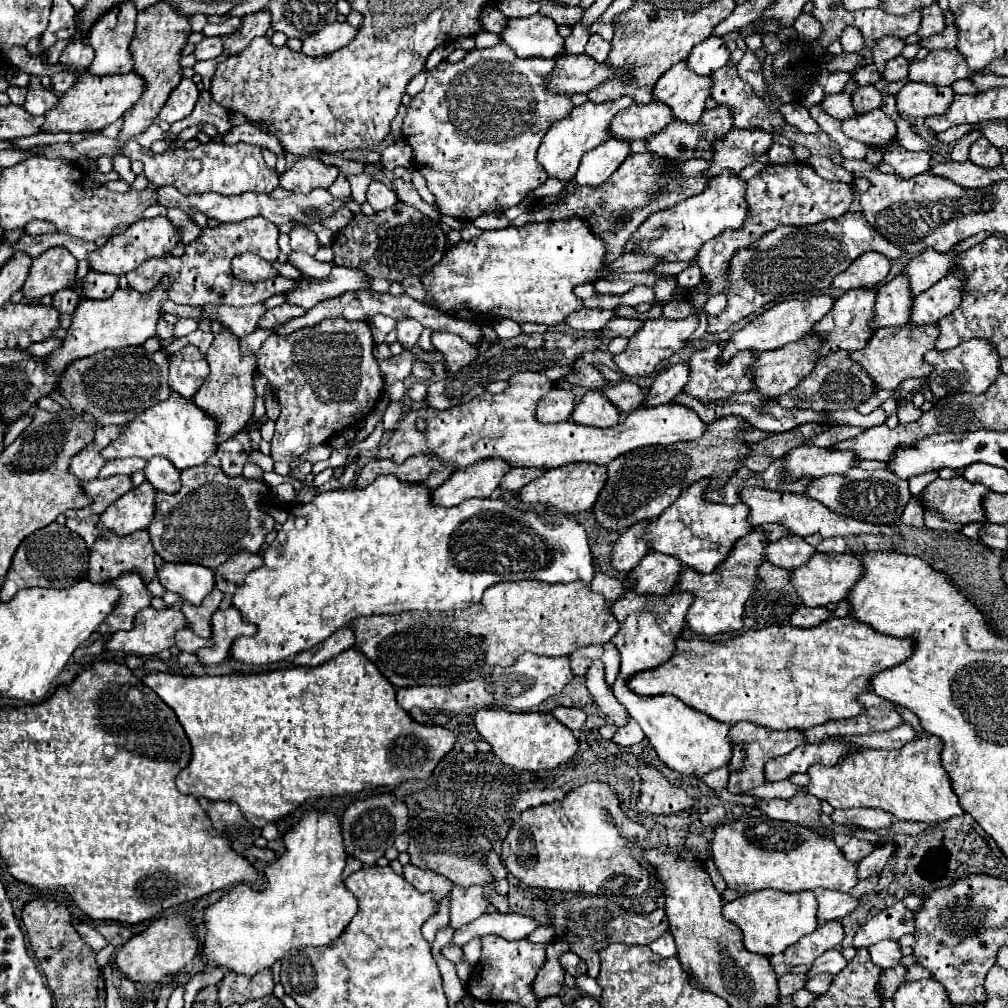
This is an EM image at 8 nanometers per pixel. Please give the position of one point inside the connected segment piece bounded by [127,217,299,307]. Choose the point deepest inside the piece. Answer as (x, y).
(203, 275)

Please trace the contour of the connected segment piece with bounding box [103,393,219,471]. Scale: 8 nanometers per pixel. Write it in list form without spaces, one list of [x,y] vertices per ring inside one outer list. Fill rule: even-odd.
[[[171,393],[167,403],[157,403],[155,407],[149,407],[143,415],[139,415],[135,421],[125,425],[125,431],[115,443],[109,443],[109,447],[103,449],[105,459],[117,459],[117,457],[145,457],[151,459],[155,455],[167,457],[179,471],[197,467],[207,463],[209,457],[217,453],[217,433],[219,423],[215,417],[199,409],[193,401],[183,399],[179,393]]]

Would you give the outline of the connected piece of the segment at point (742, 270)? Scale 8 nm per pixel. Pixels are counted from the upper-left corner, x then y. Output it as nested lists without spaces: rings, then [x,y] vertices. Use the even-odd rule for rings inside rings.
[[[849,211],[849,213],[843,215],[843,219],[819,223],[815,227],[777,227],[775,231],[769,231],[767,235],[763,235],[763,239],[759,239],[759,243],[753,243],[751,247],[739,251],[739,255],[735,255],[735,259],[731,261],[731,267],[729,267],[731,285],[725,291],[725,295],[729,299],[729,305],[719,317],[709,315],[709,329],[707,331],[709,333],[727,331],[727,327],[739,323],[741,319],[759,311],[763,305],[767,305],[771,301],[777,301],[781,297],[791,297],[791,295],[807,293],[807,291],[813,291],[813,289],[829,287],[833,277],[837,273],[845,271],[849,267],[849,263],[853,263],[865,251],[877,251],[877,253],[881,253],[889,259],[899,259],[903,255],[903,249],[899,249],[897,245],[883,239],[883,235],[879,231],[875,231],[875,227],[871,227],[863,219],[863,213],[859,213],[859,211]]]

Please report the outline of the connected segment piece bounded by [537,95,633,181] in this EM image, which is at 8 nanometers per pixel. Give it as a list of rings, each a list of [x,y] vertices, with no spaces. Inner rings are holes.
[[[623,95],[615,101],[607,101],[607,103],[601,103],[601,105],[595,105],[595,103],[583,103],[579,107],[575,107],[571,111],[571,117],[567,117],[565,121],[557,121],[549,127],[539,151],[537,151],[537,159],[539,163],[543,165],[543,169],[547,171],[549,177],[555,177],[555,179],[561,179],[561,181],[571,181],[575,179],[575,173],[579,169],[579,163],[581,163],[581,157],[605,143],[607,139],[611,139],[611,121],[613,117],[621,111],[621,109],[627,109],[629,105],[633,105],[633,97],[631,95]]]

